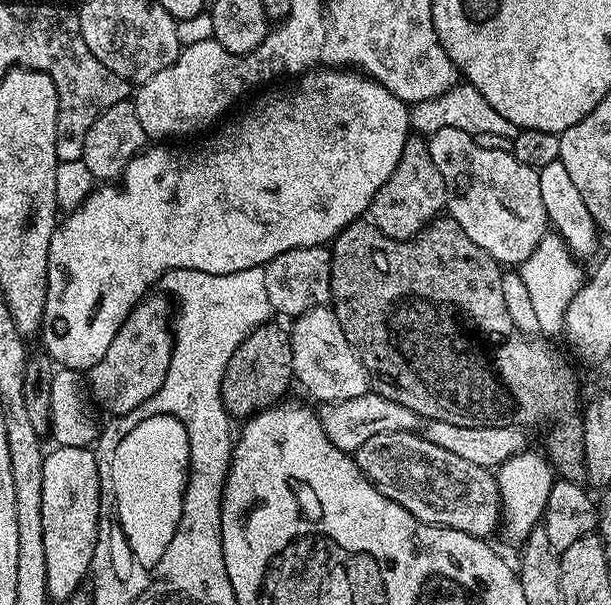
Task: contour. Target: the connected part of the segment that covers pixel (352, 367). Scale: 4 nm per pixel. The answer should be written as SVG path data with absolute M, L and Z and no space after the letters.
M317 305L301 313L293 325L294 329L289 330L289 335L294 381L302 384L318 403L347 401L368 392L366 368L355 355L348 339L344 339L344 331L340 331L340 323L333 308Z

